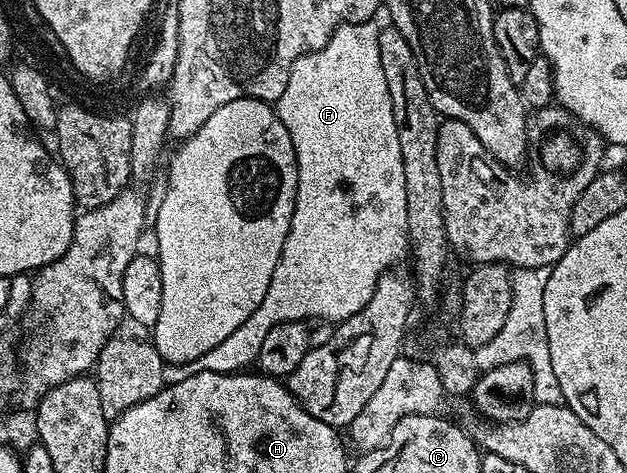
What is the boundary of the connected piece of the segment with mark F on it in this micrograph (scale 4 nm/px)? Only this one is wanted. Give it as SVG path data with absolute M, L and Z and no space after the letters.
M374 20L356 21L342 26L333 36L321 47L312 53L305 53L297 58L291 68L289 83L285 83L285 91L279 96L277 102L277 112L281 123L289 131L293 139L295 148L295 158L297 159L297 191L295 192L295 206L293 207L293 219L289 223L289 235L285 235L285 247L281 247L281 259L277 259L277 267L273 271L273 279L269 279L269 291L265 291L265 299L225 339L225 343L217 343L213 351L205 351L201 359L193 359L189 363L180 365L163 366L164 386L176 385L185 379L189 379L198 373L237 373L254 366L261 351L261 343L265 343L265 335L274 325L283 325L286 321L306 322L307 317L319 317L323 323L338 323L357 315L373 299L373 291L381 279L381 275L392 268L391 265L402 253L406 254L409 249L409 238L407 235L407 200L405 199L405 167L401 163L401 143L397 139L397 123L393 119L393 99L389 99L389 83L385 83L385 71L381 71L381 51L379 50L380 26L375 26Z

